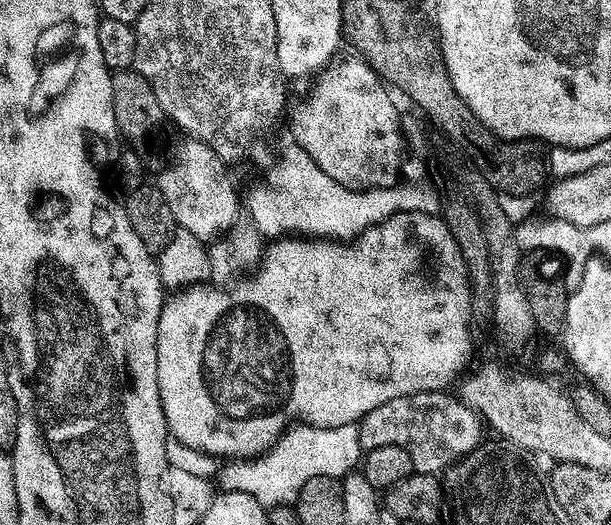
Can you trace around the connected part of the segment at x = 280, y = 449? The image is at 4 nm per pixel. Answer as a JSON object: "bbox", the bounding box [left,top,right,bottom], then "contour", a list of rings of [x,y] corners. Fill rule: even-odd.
{"bbox":[218,424,361,508],"contour":[[[303,424],[293,425],[264,454],[251,460],[228,460],[219,467],[218,486],[224,492],[242,492],[265,508],[295,503],[302,484],[314,476],[343,479],[361,465],[360,434],[354,428],[321,430]]]}

